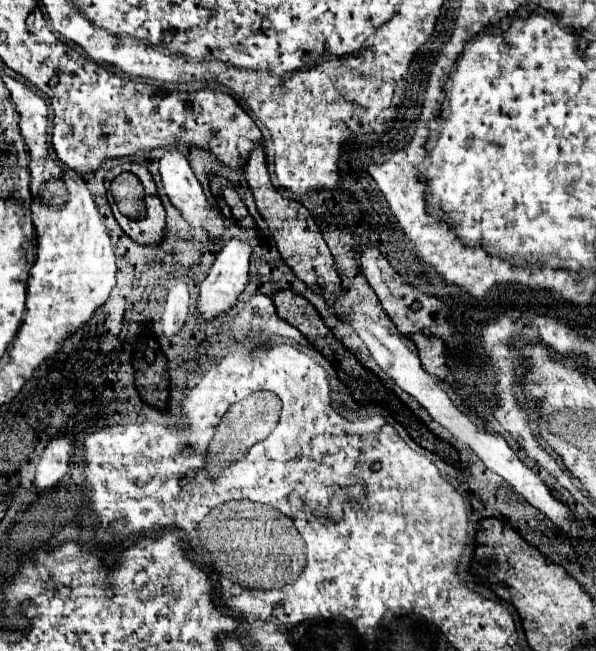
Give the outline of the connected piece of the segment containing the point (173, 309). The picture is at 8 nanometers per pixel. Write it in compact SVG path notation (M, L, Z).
M176 282L174 288L170 288L168 292L168 300L166 300L166 308L164 308L164 316L162 316L162 332L164 336L174 336L180 332L180 328L186 322L188 316L188 302L190 302L190 292L188 292L188 284Z

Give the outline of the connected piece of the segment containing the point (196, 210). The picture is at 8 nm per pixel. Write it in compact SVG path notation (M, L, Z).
M168 148L164 152L164 156L158 160L158 166L160 166L160 176L162 176L162 184L164 184L164 190L170 198L170 202L182 212L182 216L196 228L204 228L208 232L208 236L214 236L214 238L220 238L222 232L224 232L224 226L222 226L222 216L218 212L214 212L202 192L202 186L200 182L196 180L192 168L190 168L190 162L186 160L186 156L182 152L178 152L176 148Z

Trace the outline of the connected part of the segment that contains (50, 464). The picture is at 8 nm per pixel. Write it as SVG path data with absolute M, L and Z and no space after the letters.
M60 436L54 438L36 468L36 478L34 478L34 488L38 492L46 492L50 488L54 488L62 476L68 472L68 462L72 456L72 448L74 448L74 436Z

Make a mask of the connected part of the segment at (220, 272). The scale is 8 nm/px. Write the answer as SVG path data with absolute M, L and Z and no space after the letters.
M230 238L224 248L218 252L214 266L210 268L210 274L200 286L200 296L198 296L198 310L204 320L216 318L220 312L230 310L236 304L238 294L244 290L248 282L248 264L252 256L252 246L246 240L240 238Z

